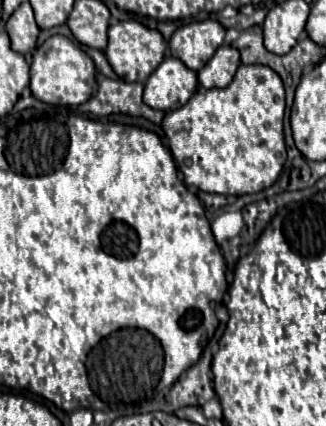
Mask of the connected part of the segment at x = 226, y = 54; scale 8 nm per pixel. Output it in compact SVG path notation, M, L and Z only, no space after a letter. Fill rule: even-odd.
M220 46L214 56L198 70L198 82L204 88L224 88L232 82L236 68L240 66L240 54L232 46Z

